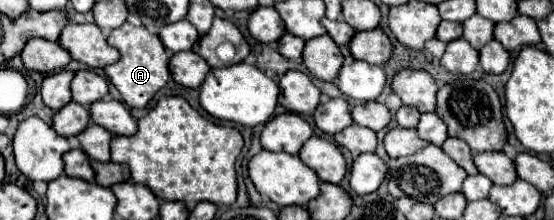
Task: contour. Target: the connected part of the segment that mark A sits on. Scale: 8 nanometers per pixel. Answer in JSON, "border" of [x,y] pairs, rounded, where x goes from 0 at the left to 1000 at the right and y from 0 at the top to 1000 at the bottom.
{"border":[[[226,100],[218,127],[208,127],[197,155],[197,200],[208,209],[218,236],[215,282],[190,309],[197,364],[208,382],[208,400],[218,418],[222,455],[236,491],[262,491],[269,455],[301,382],[305,364],[305,245],[294,218],[294,191],[287,164],[273,155],[265,127],[247,127],[233,100]]]}

